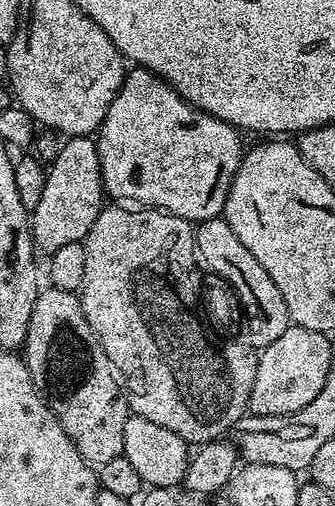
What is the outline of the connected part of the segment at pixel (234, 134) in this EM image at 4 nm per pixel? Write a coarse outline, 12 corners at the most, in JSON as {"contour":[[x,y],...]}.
{"contour":[[133,66],[95,136],[113,200],[219,219],[237,128]]}

